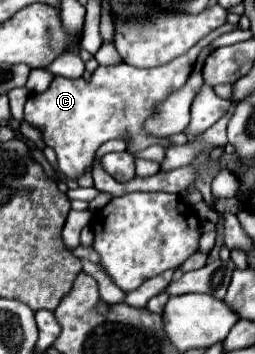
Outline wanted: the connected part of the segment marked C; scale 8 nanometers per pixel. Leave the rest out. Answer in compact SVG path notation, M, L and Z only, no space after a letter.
M222 25L220 29L212 31L208 37L198 41L188 53L176 57L176 61L170 61L162 67L152 69L140 69L132 67L128 63L118 63L110 67L98 67L90 81L86 79L68 79L56 75L50 87L42 93L32 93L26 101L24 109L24 121L36 127L42 133L44 145L52 147L58 157L58 169L68 175L70 179L78 179L84 169L92 163L92 155L96 149L110 139L128 139L128 151L138 153L144 151L150 145L162 145L168 149L168 145L174 145L166 137L152 137L144 131L144 121L154 113L156 105L162 103L170 93L178 91L192 73L192 67L200 55L200 51L210 45L216 37L222 33L234 31L238 25Z

